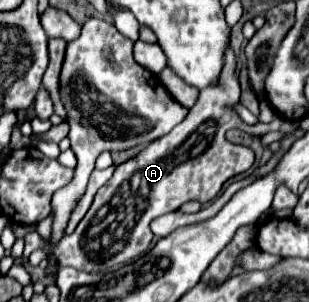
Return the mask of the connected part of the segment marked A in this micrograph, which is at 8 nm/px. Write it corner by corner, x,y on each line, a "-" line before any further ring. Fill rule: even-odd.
228,46
220,86
200,90
198,102
190,108
188,116
178,126
174,126
172,132
150,142
144,150
138,152
138,156
116,168
108,184
98,190
90,210
72,236
64,236
58,244
52,246
36,230
32,230
24,236
23,256
29,257
34,250
42,248
48,256
54,256
58,269
72,266
82,272
110,272
112,268
129,263
146,253
154,238
150,230
150,222
154,218
178,210
188,200
198,200
202,204
210,202
220,194
226,180
246,172
254,164
254,152
250,152
246,146
228,142
224,134
230,128
240,128
250,134
264,134
278,128
286,132
288,120
276,118
272,124
248,126
236,114
232,114
228,104
232,106
240,98
240,86
234,78
234,68
234,52
-
178,154
182,154
182,162
178,162
-
94,244
104,244
104,252

